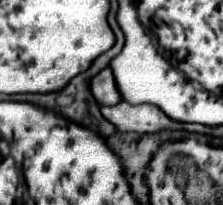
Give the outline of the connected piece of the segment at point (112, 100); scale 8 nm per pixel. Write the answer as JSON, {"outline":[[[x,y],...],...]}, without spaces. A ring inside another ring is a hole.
{"outline":[[[110,68],[102,70],[100,74],[96,74],[92,78],[90,88],[92,88],[94,98],[102,106],[116,106],[118,102],[122,102],[122,96],[120,96],[120,92],[116,88],[116,82],[114,82],[114,76],[112,76],[112,70]]]}

